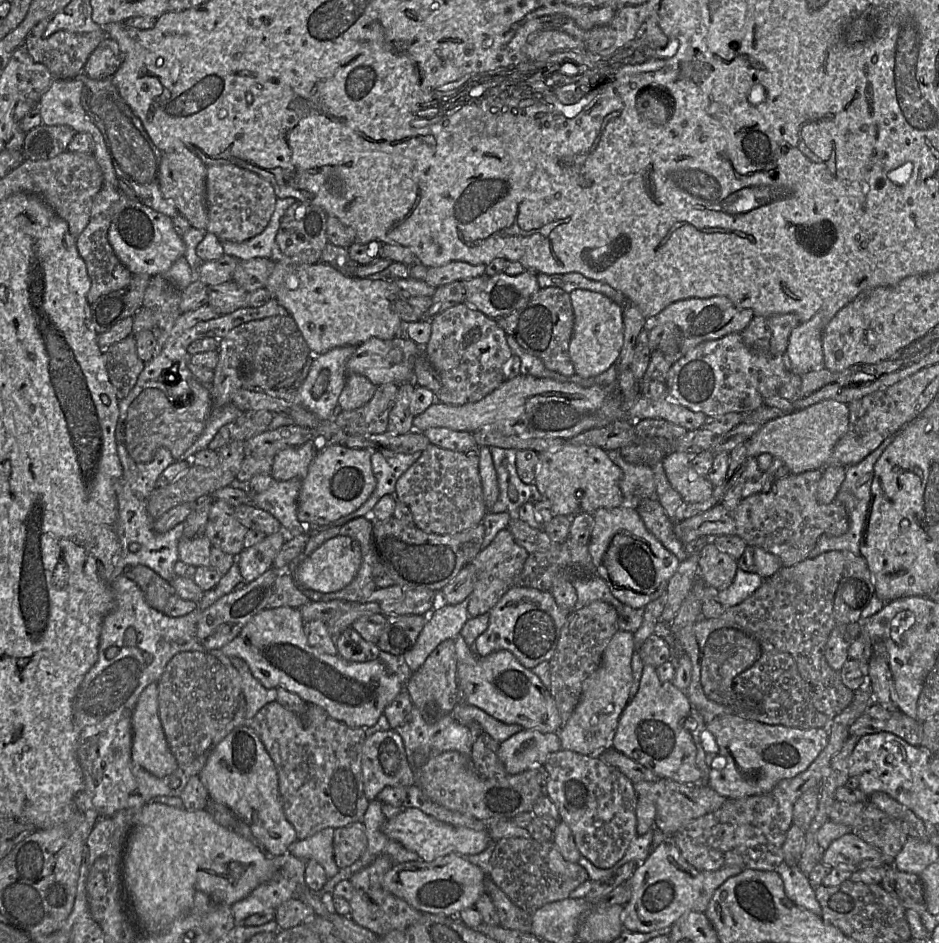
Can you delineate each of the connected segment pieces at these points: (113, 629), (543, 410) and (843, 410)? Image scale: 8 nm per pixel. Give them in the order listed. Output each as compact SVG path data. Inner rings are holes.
M234 562L218 584L204 592L203 597L197 603L197 610L182 617L170 617L149 606L140 587L126 576L121 575L112 581L115 605L103 619L97 661L84 676L73 704L74 720L79 732L77 755L84 776L84 788L74 797L77 812L95 812L100 817L110 817L123 809L140 808L160 796L180 797L189 778L199 774L208 759L209 750L189 764L178 765L172 774L162 778L135 765L131 758L132 714L141 692L149 684L159 682L166 665L173 656L185 651L205 651L196 635L197 625L201 618L200 610L205 610L218 599L233 591L241 581L243 578L241 578L239 567L237 562ZM177 778L180 780L180 785L173 789L170 787L171 780Z
M521 375L505 380L497 389L475 403L449 405L438 401L423 413L414 416L414 430L423 433L429 428L444 427L455 431L473 433L493 429L507 436L526 438L558 438L570 440L593 428L606 427L616 421L663 419L682 426L687 431L701 429L707 416L693 412L670 400L666 383L653 381L644 395L640 395L631 408L616 393L599 385L582 387L571 380L560 382L551 378Z
M824 400L809 407L783 414L762 425L760 430L746 444L748 458L757 458L762 453L769 453L774 458L783 461L791 474L800 474L810 470L822 469L834 450L837 442L842 438L849 424L849 407L848 404L837 400Z

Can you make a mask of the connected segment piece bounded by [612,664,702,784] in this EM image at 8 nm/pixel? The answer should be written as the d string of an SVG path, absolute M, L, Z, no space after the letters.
M644 664L640 685L635 696L622 711L613 737L613 747L625 756L651 770L659 778L684 784L702 783L702 774L696 764L696 746L686 723L691 705L686 692L679 690L672 682L661 682L655 667Z

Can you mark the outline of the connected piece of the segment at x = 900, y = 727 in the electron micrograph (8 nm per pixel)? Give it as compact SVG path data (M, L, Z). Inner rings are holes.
M875 702L850 726L849 734L861 737L878 732L890 732L915 747L919 747L922 740L919 721L900 710L889 711Z

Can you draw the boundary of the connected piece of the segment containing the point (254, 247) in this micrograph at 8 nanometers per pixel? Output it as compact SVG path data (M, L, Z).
M291 197L277 198L275 209L266 228L260 234L243 242L221 241L224 254L234 256L240 260L250 260L253 258L271 259L280 220L286 209L295 202L296 200Z

